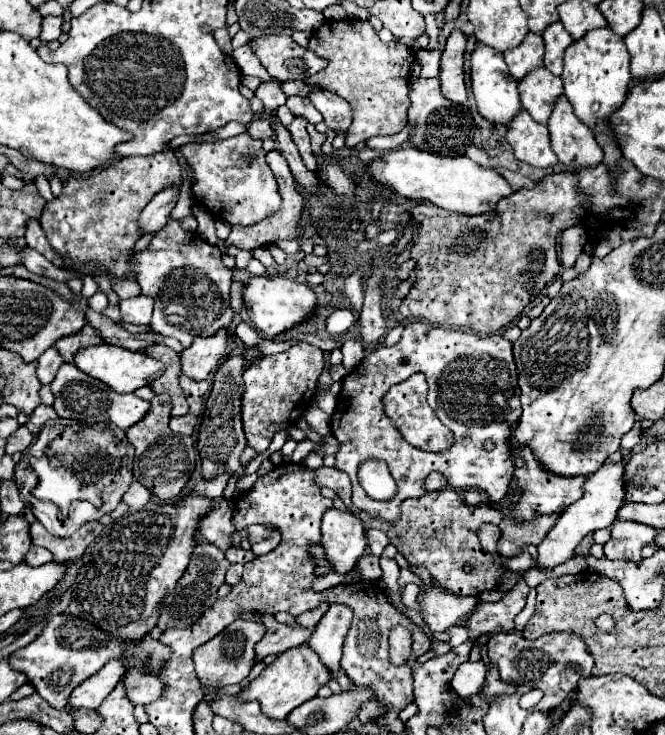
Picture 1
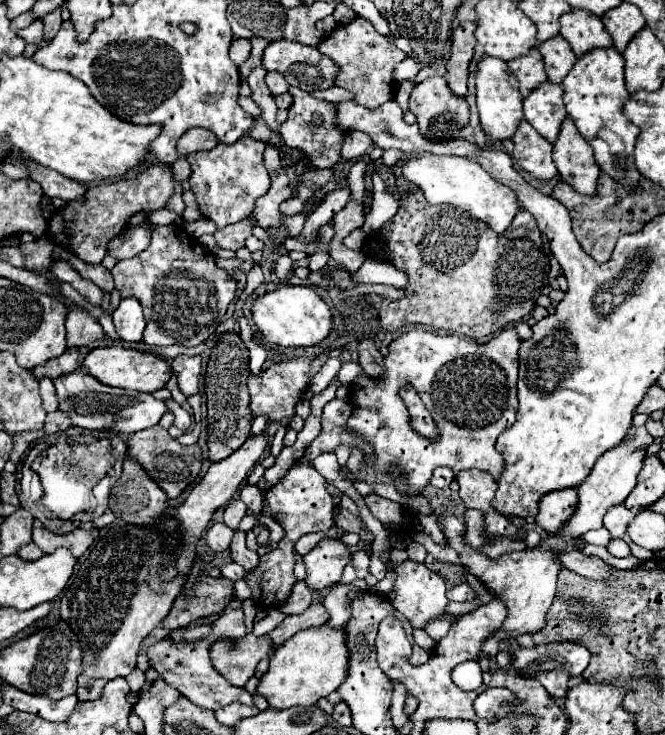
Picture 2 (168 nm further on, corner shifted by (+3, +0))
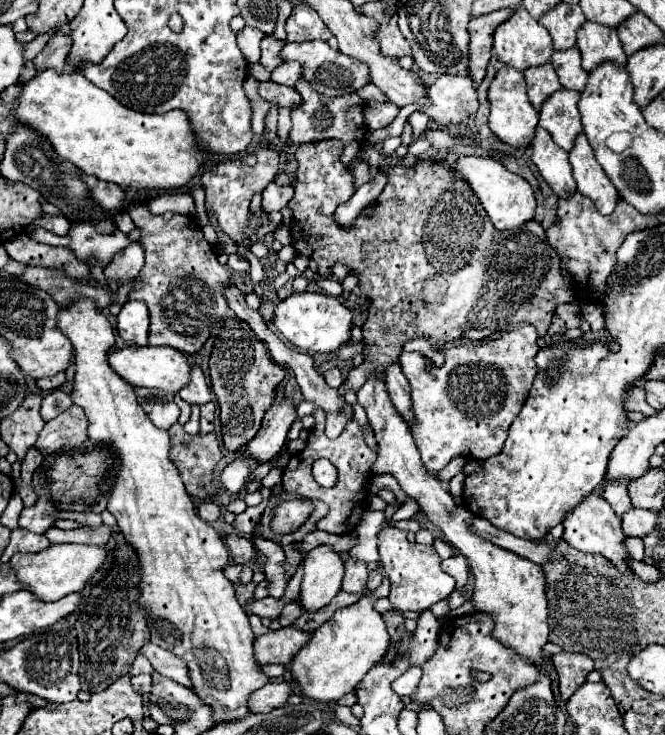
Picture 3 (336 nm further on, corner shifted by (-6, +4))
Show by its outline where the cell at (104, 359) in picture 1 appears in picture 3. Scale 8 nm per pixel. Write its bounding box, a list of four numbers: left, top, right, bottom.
[108,346,190,392]

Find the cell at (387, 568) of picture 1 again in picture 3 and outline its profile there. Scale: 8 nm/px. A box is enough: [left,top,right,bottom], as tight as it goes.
[290,578,390,702]

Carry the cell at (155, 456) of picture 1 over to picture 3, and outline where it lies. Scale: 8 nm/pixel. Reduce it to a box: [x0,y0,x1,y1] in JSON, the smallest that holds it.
[170,424,222,500]

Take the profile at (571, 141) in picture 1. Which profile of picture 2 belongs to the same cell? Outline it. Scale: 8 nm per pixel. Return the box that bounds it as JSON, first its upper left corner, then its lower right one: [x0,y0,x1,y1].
[553,118,601,194]

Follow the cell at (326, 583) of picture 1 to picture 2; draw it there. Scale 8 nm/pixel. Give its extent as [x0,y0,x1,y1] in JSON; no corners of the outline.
[281,580,313,614]

